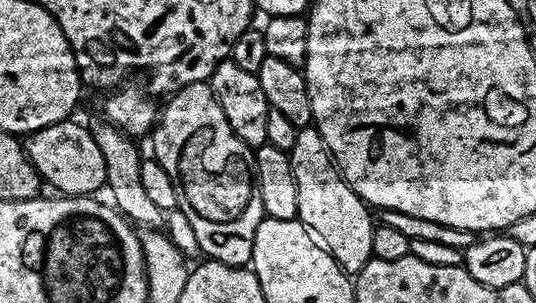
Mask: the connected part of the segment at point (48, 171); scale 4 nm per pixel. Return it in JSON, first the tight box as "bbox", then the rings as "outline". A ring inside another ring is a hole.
{"bbox":[24,118,106,196],"outline":[[[70,118],[63,122],[55,122],[38,132],[28,133],[24,137],[25,153],[33,164],[38,176],[46,185],[49,184],[58,193],[67,196],[92,196],[106,187],[105,163],[99,146],[95,146],[95,138],[88,127],[76,124]]]}

